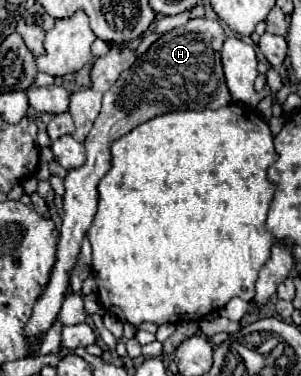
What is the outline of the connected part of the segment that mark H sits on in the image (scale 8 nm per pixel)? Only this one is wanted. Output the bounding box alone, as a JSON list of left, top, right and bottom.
[24,18,230,354]

